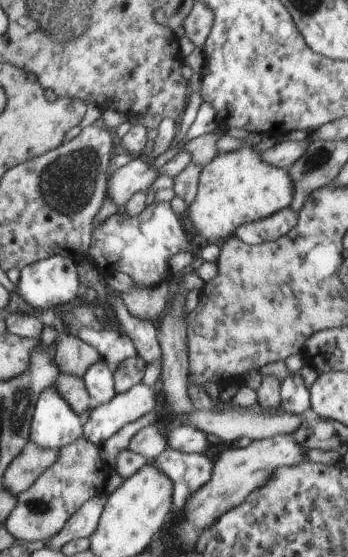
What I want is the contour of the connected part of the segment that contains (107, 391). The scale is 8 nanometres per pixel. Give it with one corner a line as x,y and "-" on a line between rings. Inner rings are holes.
102,359
94,363
82,379
95,405
106,404
117,395
113,372

